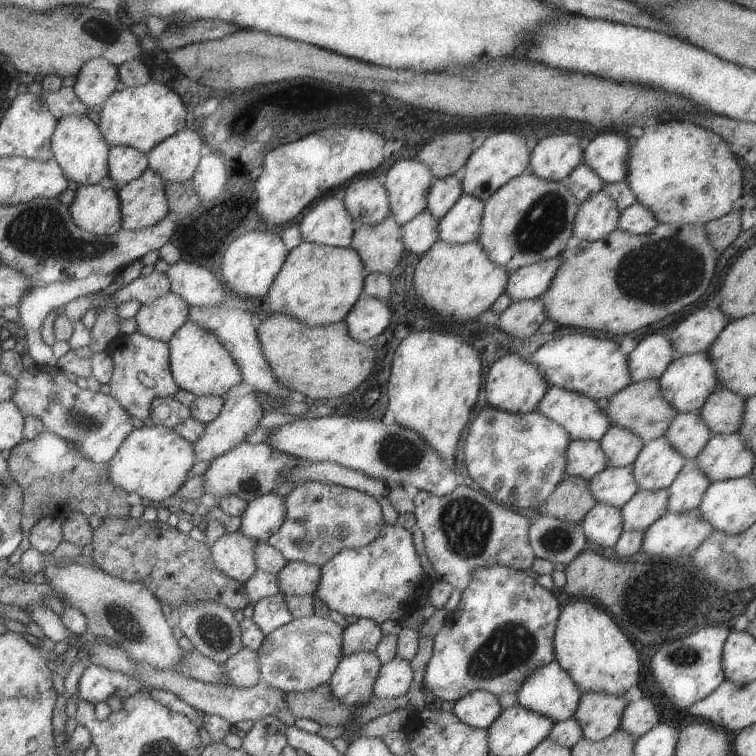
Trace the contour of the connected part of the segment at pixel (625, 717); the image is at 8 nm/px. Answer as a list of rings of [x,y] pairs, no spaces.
[[[641,698],[629,702],[622,714],[619,730],[630,732],[634,738],[639,740],[646,732],[650,732],[656,724],[660,723],[660,714],[651,700]]]

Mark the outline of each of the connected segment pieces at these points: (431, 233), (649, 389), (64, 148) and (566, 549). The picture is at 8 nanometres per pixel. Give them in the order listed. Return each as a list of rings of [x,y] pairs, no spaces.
[[[426,209],[403,225],[403,240],[406,253],[422,257],[439,240],[440,219]]]
[[[659,379],[632,382],[609,401],[610,406],[604,411],[610,416],[611,425],[618,424],[618,426],[638,434],[644,443],[665,436],[670,424],[678,414],[678,410],[674,406],[670,406],[670,402],[664,398]]]
[[[70,114],[58,120],[51,139],[51,148],[56,163],[62,168],[64,175],[78,185],[99,184],[100,180],[108,177],[108,150],[99,126],[94,124],[87,114]]]
[[[539,515],[532,520],[528,538],[536,558],[554,565],[572,562],[590,545],[580,524],[547,515]]]

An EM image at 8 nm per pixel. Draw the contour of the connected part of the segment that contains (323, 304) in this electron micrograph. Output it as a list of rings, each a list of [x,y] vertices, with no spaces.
[[[302,241],[290,250],[270,286],[266,304],[272,312],[286,314],[308,326],[341,322],[363,294],[365,275],[364,264],[351,247],[330,247]]]

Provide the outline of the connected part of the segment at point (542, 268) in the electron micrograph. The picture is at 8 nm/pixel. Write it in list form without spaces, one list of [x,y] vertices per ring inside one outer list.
[[[558,254],[514,270],[510,273],[505,292],[512,296],[512,301],[541,298],[562,266],[562,259],[563,256]]]

